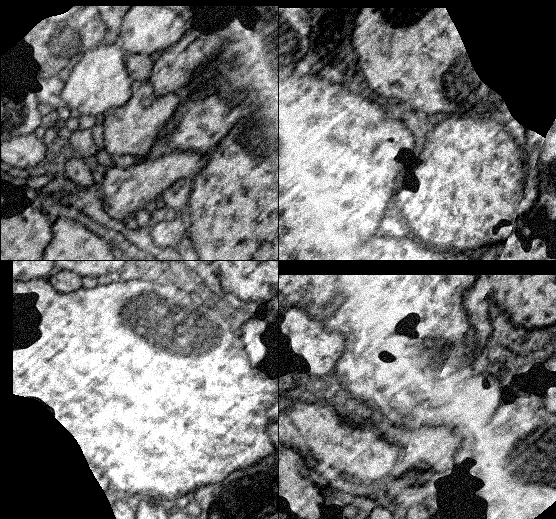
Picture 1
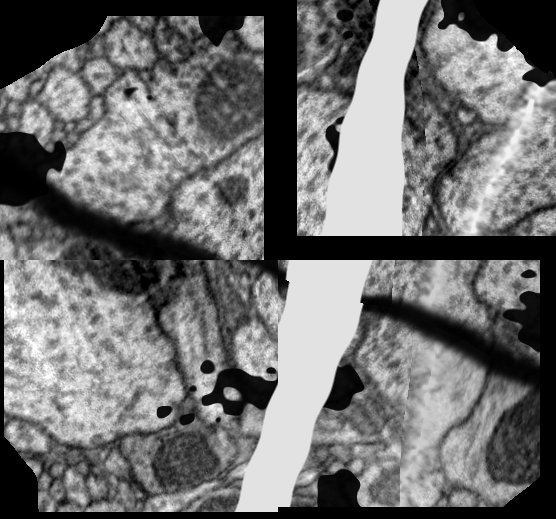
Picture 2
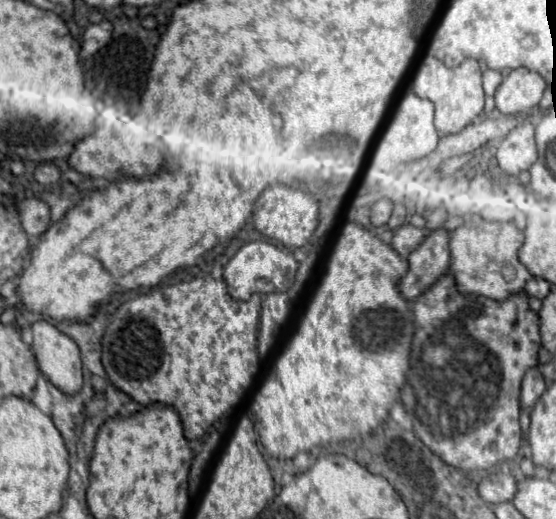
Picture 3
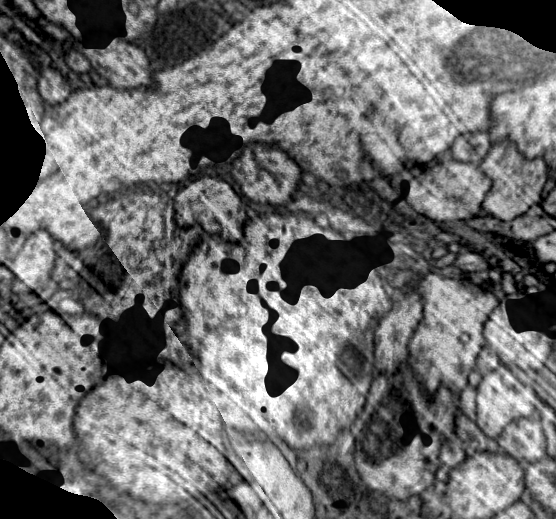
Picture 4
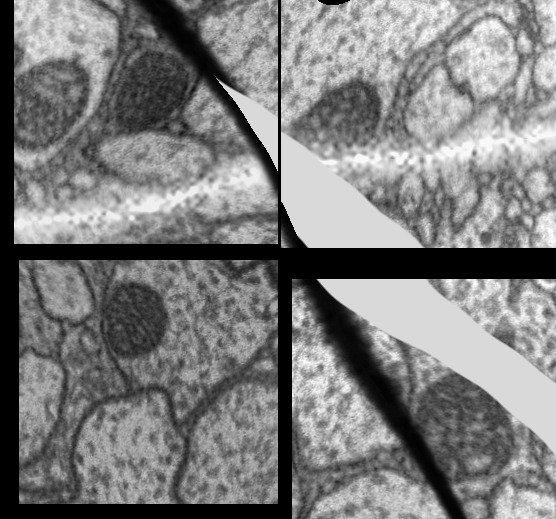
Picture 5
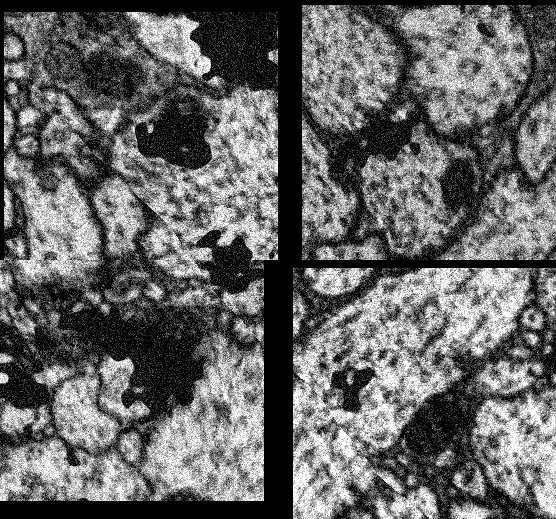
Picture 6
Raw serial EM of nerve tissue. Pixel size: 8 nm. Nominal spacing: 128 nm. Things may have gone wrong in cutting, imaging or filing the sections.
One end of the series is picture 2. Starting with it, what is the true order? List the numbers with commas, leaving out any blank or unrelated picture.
2, 5, 1, 3, 4, 6

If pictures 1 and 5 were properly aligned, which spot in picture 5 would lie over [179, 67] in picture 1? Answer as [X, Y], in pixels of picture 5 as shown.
[537, 331]

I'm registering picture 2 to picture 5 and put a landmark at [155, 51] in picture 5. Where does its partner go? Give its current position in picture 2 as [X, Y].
[152, 489]

